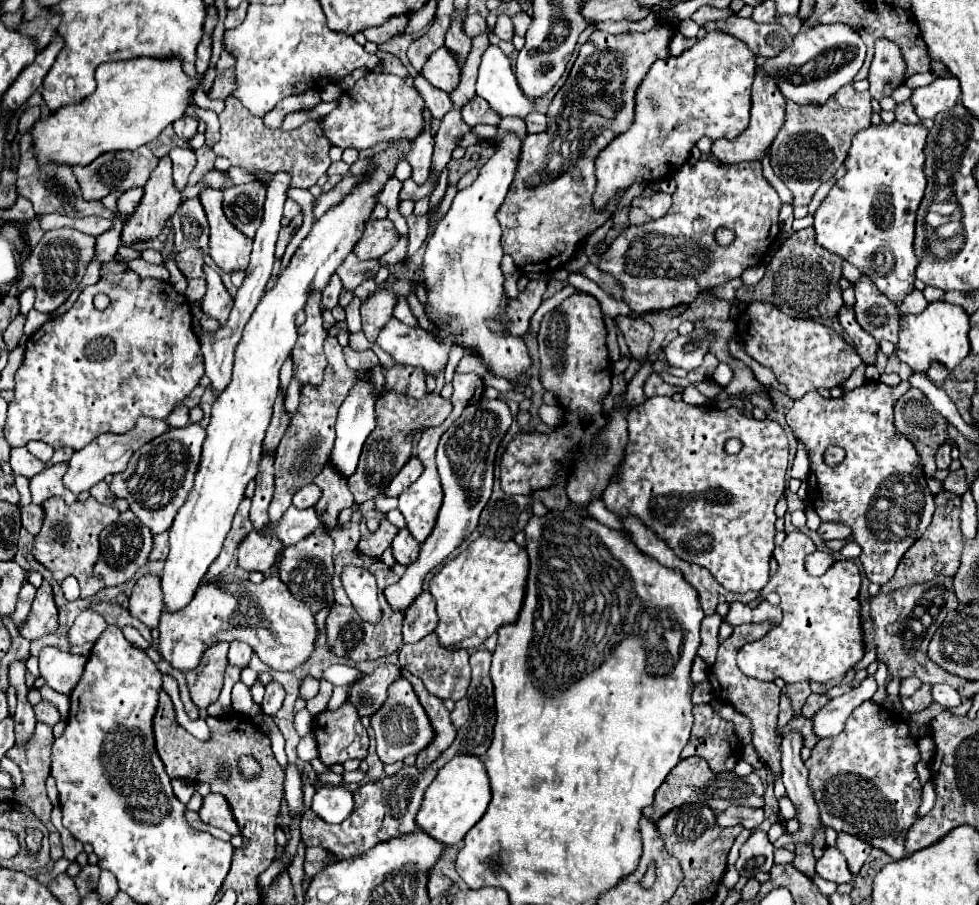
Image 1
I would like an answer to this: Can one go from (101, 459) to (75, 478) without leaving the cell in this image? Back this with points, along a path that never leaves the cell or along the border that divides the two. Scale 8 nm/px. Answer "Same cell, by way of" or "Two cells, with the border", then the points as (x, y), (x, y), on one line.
Same cell, by way of (88, 470)

